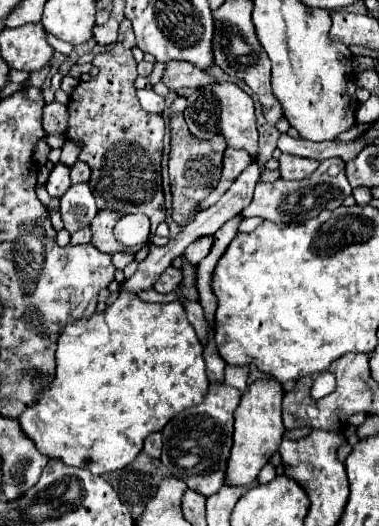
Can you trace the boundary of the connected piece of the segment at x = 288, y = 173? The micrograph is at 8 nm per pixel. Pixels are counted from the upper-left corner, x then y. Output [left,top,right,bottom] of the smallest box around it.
[279,155,319,181]

